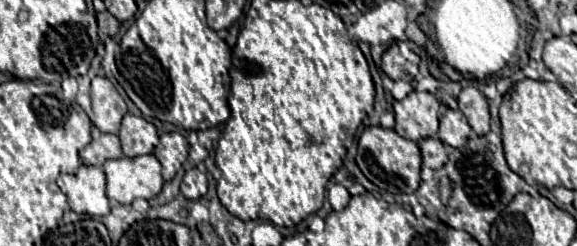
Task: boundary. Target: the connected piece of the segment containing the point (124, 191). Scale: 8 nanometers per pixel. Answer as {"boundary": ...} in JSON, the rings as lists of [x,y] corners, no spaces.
{"boundary":[[[154,155],[122,157],[104,163],[106,195],[120,205],[130,205],[134,199],[152,199],[162,191],[162,165]]]}

